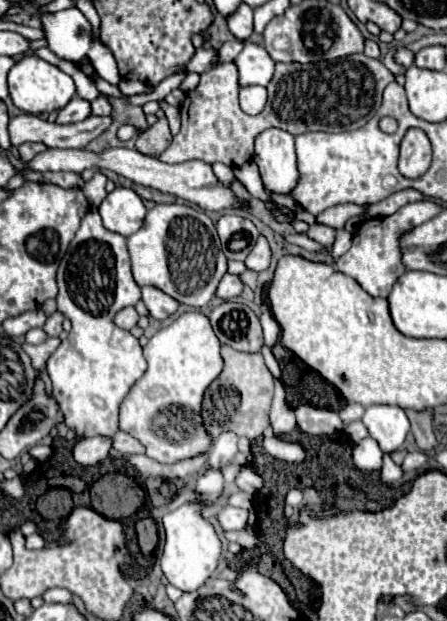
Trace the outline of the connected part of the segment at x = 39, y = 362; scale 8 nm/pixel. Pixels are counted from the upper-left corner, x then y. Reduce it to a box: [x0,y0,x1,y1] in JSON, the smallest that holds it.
[23,337,61,369]

